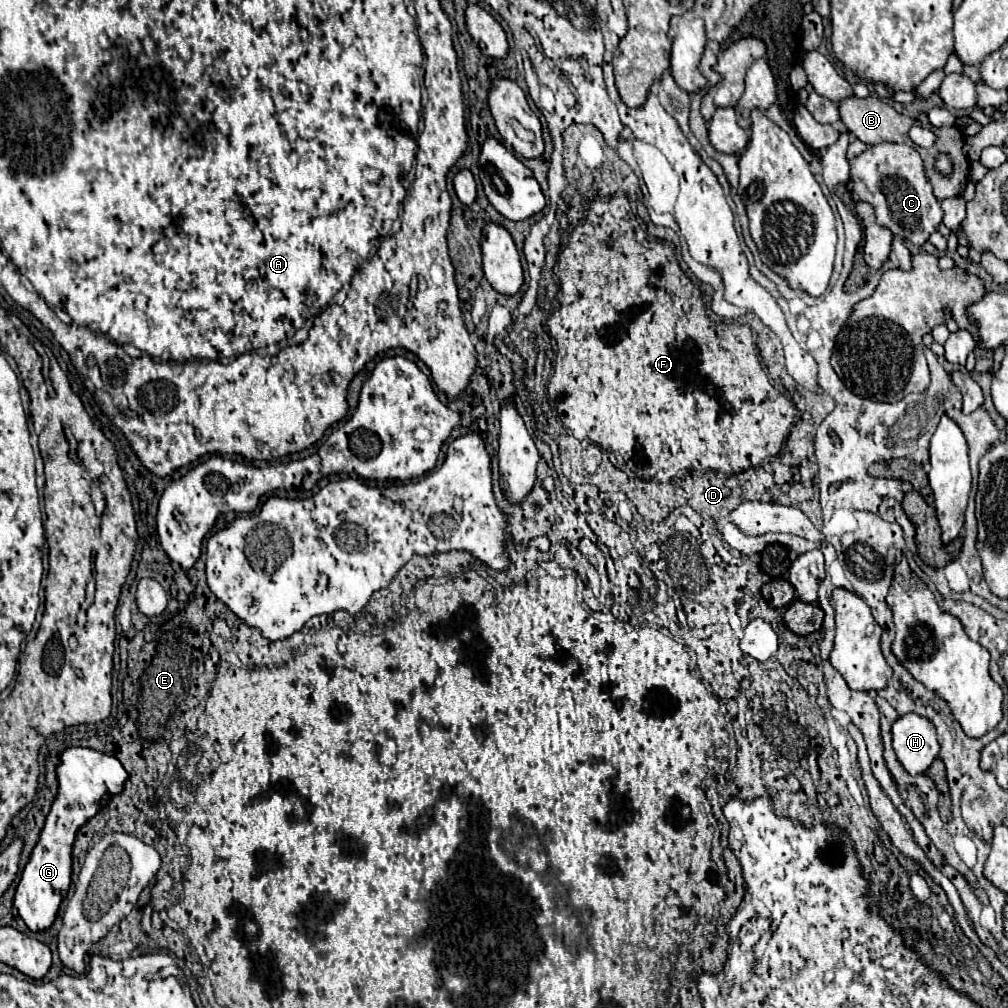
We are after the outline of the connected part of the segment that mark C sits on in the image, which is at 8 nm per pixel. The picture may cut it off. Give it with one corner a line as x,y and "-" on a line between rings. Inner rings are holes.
896,143
870,145
850,163
850,181
854,201
870,203
874,207
878,225
888,227
894,237
910,241
914,247
922,247
928,237
938,231
938,225
944,219
944,211
938,199
932,195
922,159
914,147

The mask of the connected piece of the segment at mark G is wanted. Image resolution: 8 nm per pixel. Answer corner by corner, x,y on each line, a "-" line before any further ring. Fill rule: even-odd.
88,747
66,749
60,755
60,765
56,773
60,785
58,795
46,817
44,829
32,851
32,857
24,867
14,897
14,907
18,909
18,915
24,919
30,931
46,931
54,923
58,907
66,897
72,881
72,847
76,841
76,833
102,809
102,795
122,793
124,783
128,781
128,773
116,757
110,757

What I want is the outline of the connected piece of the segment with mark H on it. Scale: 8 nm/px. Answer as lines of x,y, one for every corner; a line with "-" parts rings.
916,713
902,715
894,721
892,747
898,761
910,775
924,773
940,751
934,725

